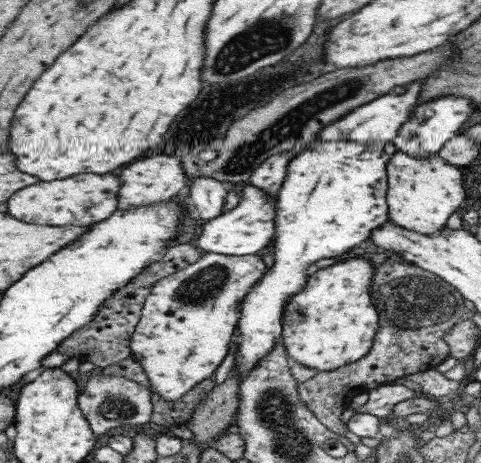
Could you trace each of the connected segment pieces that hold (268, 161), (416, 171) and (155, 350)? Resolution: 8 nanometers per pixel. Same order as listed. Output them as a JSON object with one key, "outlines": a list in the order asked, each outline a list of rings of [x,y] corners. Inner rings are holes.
{"outlines":[[[[292,150],[266,158],[251,171],[247,184],[263,190],[269,198],[274,198],[287,172],[287,163],[293,158]]],[[[395,150],[386,166],[386,195],[387,218],[407,230],[420,234],[437,234],[445,227],[445,222],[453,214],[463,198],[465,190],[461,185],[463,178],[459,167],[447,164],[441,156],[423,156],[413,158],[405,152]]],[[[205,252],[187,267],[153,283],[143,301],[138,323],[130,337],[129,351],[132,360],[141,368],[152,394],[173,403],[186,392],[213,375],[229,352],[231,335],[236,328],[241,301],[253,283],[263,275],[264,264],[257,255],[225,256]]]]}

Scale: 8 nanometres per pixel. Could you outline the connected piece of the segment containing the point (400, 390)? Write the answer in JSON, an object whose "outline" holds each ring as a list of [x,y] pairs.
{"outline":[[[382,384],[368,392],[368,401],[355,414],[371,414],[382,417],[391,413],[392,407],[403,400],[414,397],[414,391],[395,384]]]}

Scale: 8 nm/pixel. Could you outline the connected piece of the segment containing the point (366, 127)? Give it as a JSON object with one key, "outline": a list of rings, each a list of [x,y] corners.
{"outline":[[[423,79],[412,81],[402,94],[395,94],[390,91],[383,96],[379,96],[379,98],[375,98],[375,100],[370,100],[352,109],[321,130],[319,138],[321,140],[349,140],[361,144],[391,142],[400,126],[410,118],[423,84]]]}

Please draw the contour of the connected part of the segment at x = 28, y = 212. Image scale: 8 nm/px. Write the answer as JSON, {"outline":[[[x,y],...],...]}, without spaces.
{"outline":[[[80,174],[61,180],[30,184],[14,192],[6,201],[6,213],[27,224],[64,227],[65,225],[84,226],[105,220],[115,210],[115,194],[119,180],[111,174]]]}

